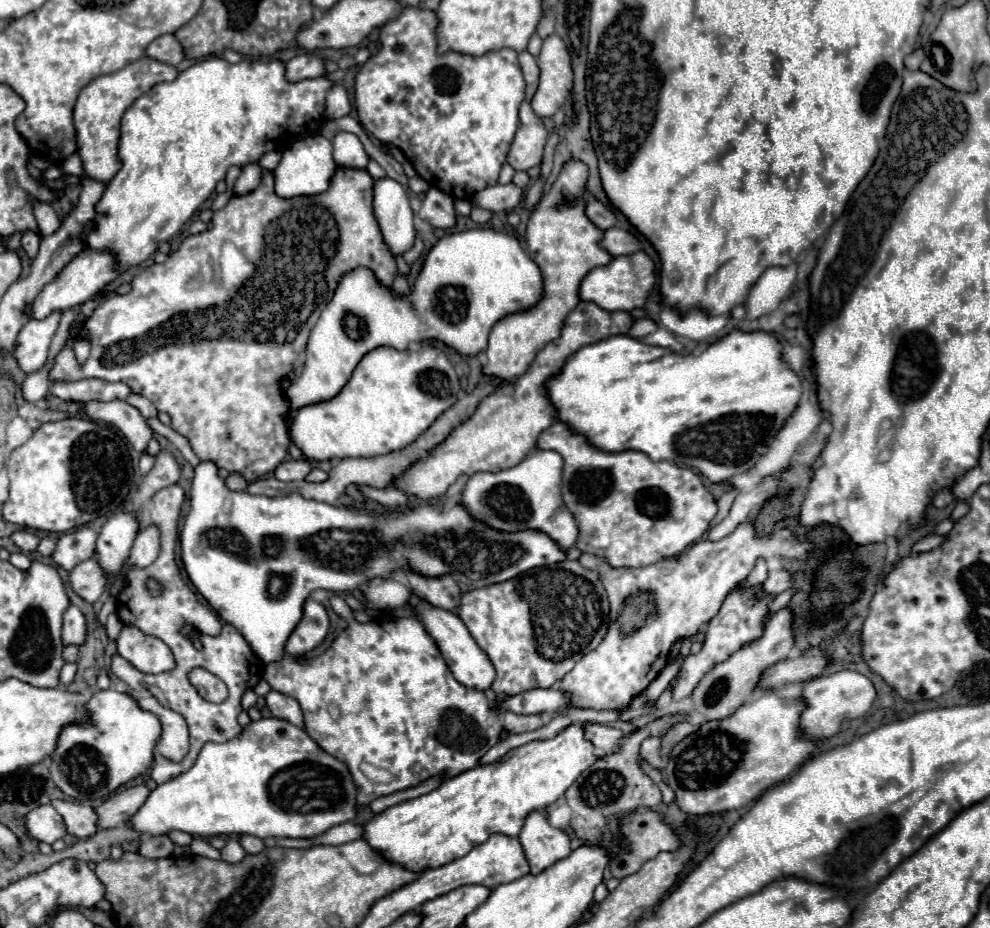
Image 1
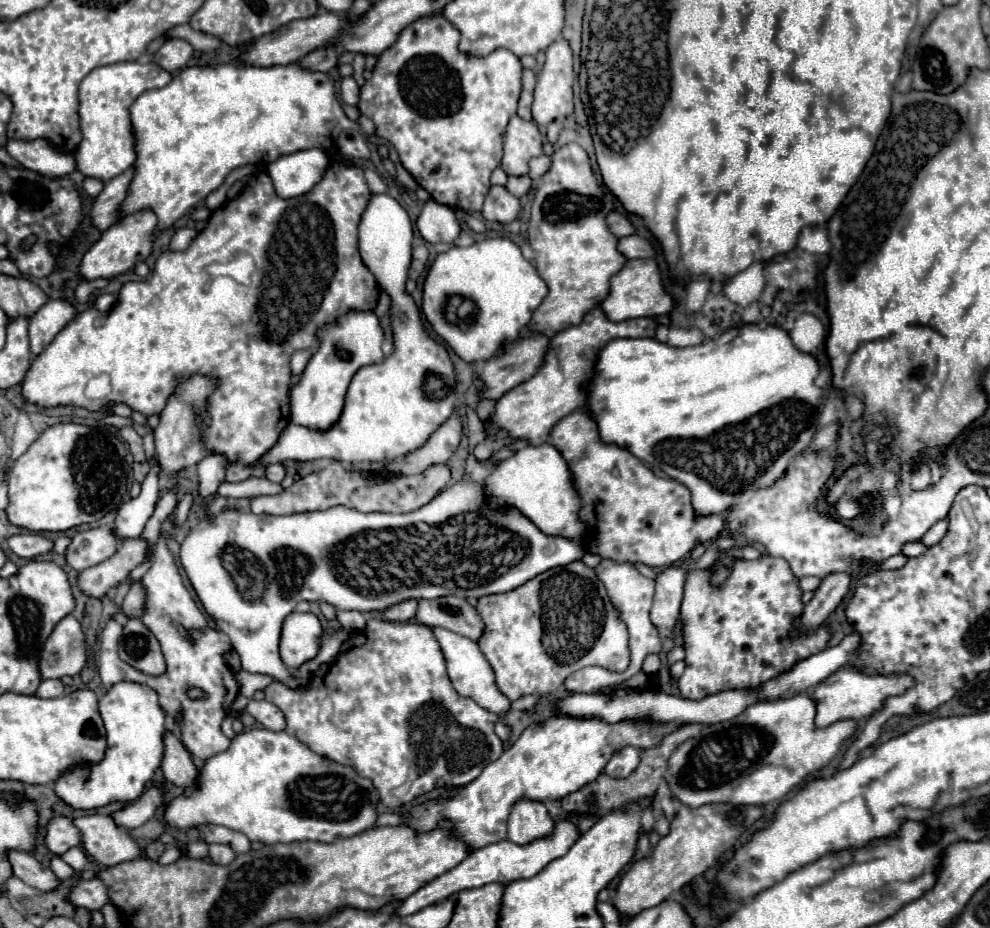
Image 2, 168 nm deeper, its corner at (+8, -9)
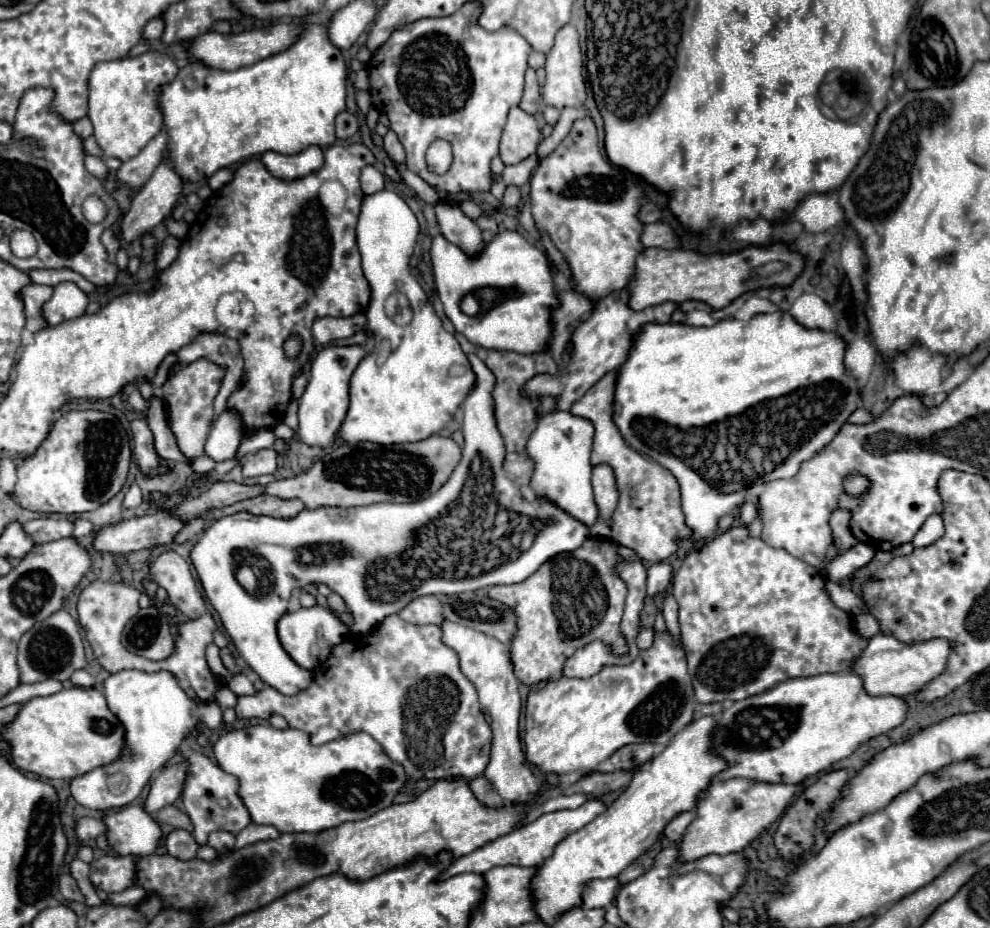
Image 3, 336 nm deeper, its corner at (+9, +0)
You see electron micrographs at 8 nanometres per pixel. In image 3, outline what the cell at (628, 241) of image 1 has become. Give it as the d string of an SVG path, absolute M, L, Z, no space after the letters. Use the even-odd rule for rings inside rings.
M659 221L659 223L653 223L653 225L645 225L643 235L641 235L641 243L645 247L673 249L673 247L679 247L679 237L675 235L673 227Z

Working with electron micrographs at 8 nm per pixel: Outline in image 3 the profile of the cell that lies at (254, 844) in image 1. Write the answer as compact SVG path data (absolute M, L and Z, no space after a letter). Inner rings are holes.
M183 749L185 759L189 761L189 777L185 781L185 789L183 789L183 803L185 803L185 811L191 817L195 831L193 837L199 845L207 845L207 835L211 831L229 831L229 833L239 833L241 829L245 829L251 823L249 811L243 805L243 801L239 799L239 781L225 773L219 765L211 763L205 755L199 755L191 749ZM225 797L229 799L229 807L223 809L219 807L219 799Z

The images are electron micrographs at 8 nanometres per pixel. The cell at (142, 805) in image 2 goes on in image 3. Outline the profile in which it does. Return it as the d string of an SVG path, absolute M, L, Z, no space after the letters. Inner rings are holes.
M179 763L179 765L171 765L165 767L153 781L149 797L145 801L145 809L149 813L157 813L159 809L171 805L183 791L183 783L187 779L187 763Z

